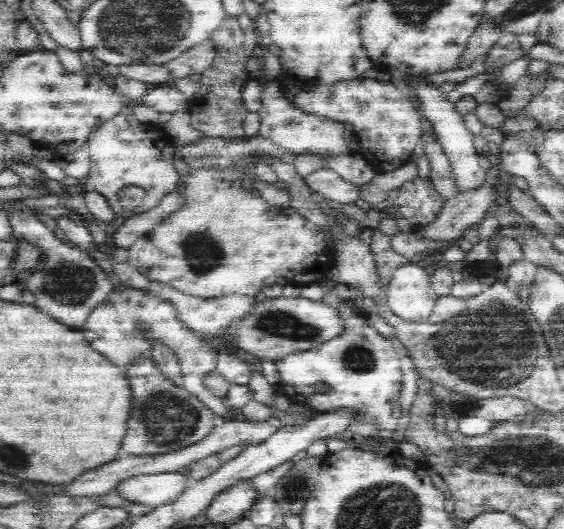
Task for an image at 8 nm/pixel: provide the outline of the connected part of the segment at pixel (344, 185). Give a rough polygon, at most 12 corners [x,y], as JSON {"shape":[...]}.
{"shape":[[331,168],[307,176],[313,192],[339,204],[357,202],[357,186]]}

